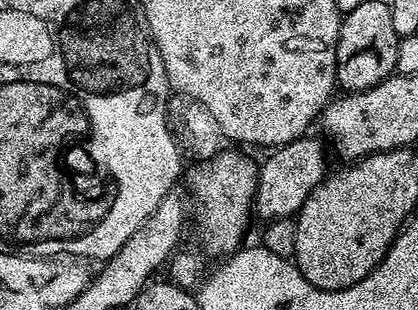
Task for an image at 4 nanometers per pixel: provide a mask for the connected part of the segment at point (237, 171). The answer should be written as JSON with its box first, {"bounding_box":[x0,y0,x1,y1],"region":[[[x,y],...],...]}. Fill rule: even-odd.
{"bounding_box":[186,149,260,257],"region":[[[220,149],[212,159],[193,162],[191,164],[193,167],[189,171],[187,168],[186,171],[190,219],[192,223],[196,222],[196,239],[200,242],[199,250],[205,256],[227,257],[240,250],[245,242],[244,234],[248,231],[248,218],[253,218],[254,215],[260,168],[257,160],[254,161],[250,156],[240,152],[243,150],[234,150],[238,151]]]}

